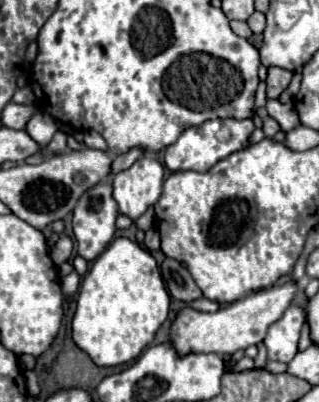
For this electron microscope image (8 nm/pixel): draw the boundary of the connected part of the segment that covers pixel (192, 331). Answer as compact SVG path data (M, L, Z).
M285 281L281 285L273 285L269 289L263 289L259 293L251 293L243 297L241 301L235 301L231 305L221 307L215 313L201 313L191 307L185 307L179 311L169 341L179 349L179 353L235 353L239 349L247 349L249 345L257 345L265 339L269 325L273 325L285 309L293 303L295 295L299 291L297 281Z

